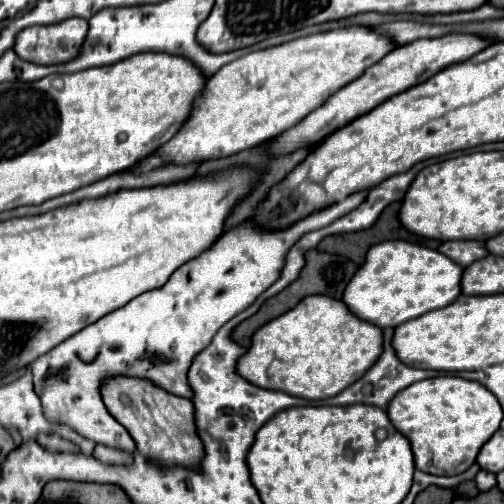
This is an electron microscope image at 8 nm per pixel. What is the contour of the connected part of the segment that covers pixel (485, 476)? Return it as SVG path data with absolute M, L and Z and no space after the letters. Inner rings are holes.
M479 470L479 474L475 476L475 482L477 482L479 490L489 490L489 488L493 488L497 484L495 474L493 472L485 472L485 470Z

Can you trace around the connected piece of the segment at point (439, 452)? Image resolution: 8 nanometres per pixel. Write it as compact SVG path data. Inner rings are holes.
M439 376L411 384L391 400L387 414L391 424L411 442L415 466L435 476L465 472L503 418L497 398L483 384L457 376Z

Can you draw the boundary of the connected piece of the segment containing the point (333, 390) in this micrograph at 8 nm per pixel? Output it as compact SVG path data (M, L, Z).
M307 296L295 308L263 324L263 328L253 334L249 350L237 362L237 372L241 378L253 382L253 386L265 390L279 390L307 400L325 400L345 390L349 384L359 380L367 368L371 368L377 356L381 356L381 342L381 328L351 314L341 300L329 296Z

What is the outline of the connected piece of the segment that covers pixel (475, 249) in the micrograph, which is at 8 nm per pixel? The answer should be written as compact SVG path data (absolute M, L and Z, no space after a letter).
M457 240L457 242L443 242L437 248L441 254L445 254L447 258L451 258L455 264L459 264L461 268L467 268L469 264L473 264L475 260L485 258L489 252L485 250L485 242L479 240Z

